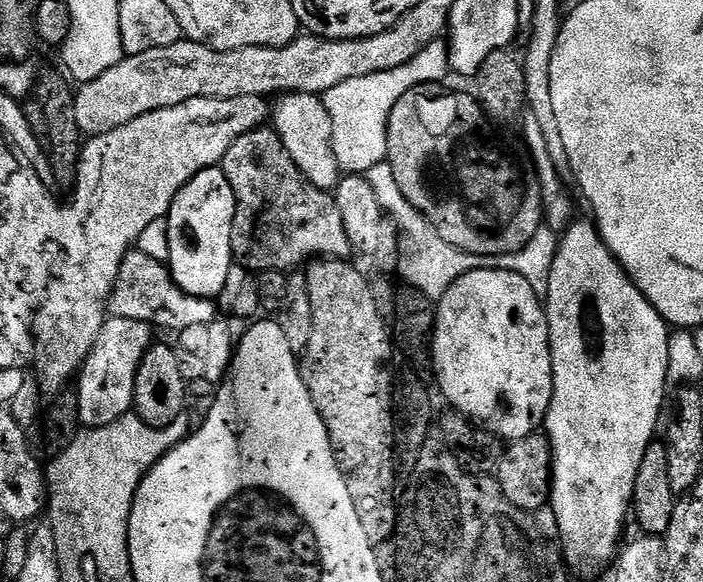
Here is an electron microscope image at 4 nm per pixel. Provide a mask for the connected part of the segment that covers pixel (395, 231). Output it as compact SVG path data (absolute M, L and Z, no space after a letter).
M387 161L371 167L364 174L370 182L371 189L377 195L378 206L383 212L381 241L377 252L377 259L386 268L397 270L396 273L405 283L422 293L428 300L438 302L446 290L458 278L472 273L474 270L510 270L521 274L530 284L534 294L544 300L549 294L550 270L553 268L554 258L559 244L558 234L543 224L537 234L514 255L472 255L450 246L438 237L436 231L420 211L414 209L410 202L402 195L398 182L394 179L394 172Z

